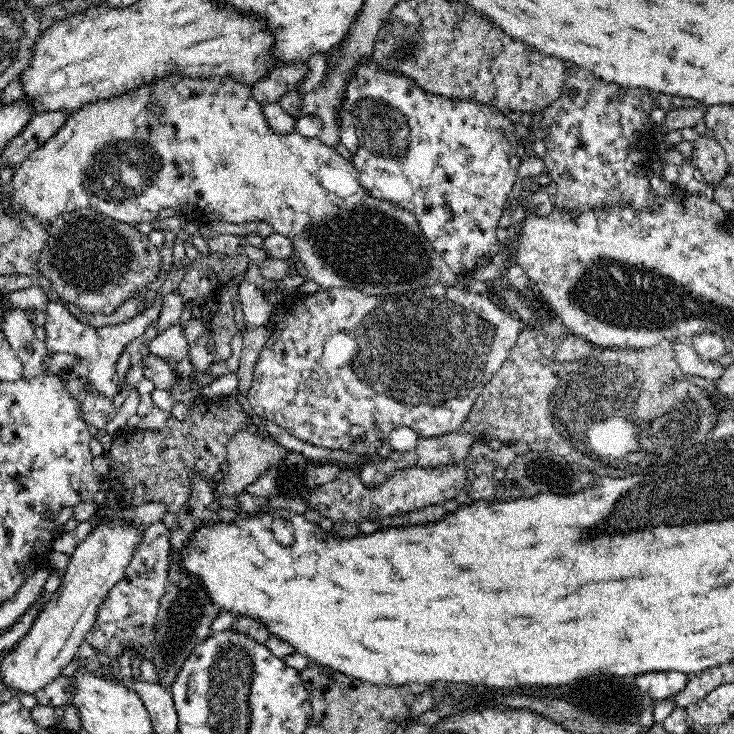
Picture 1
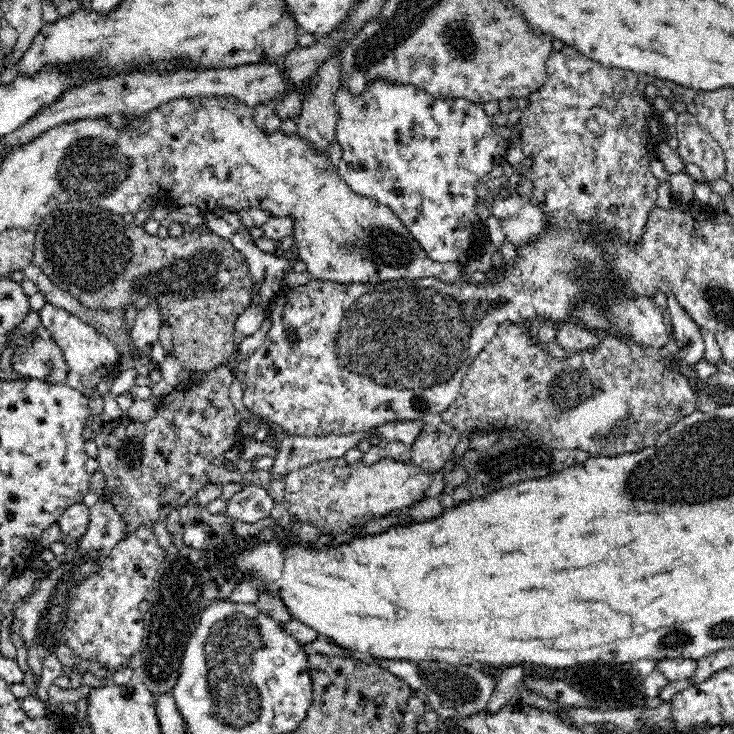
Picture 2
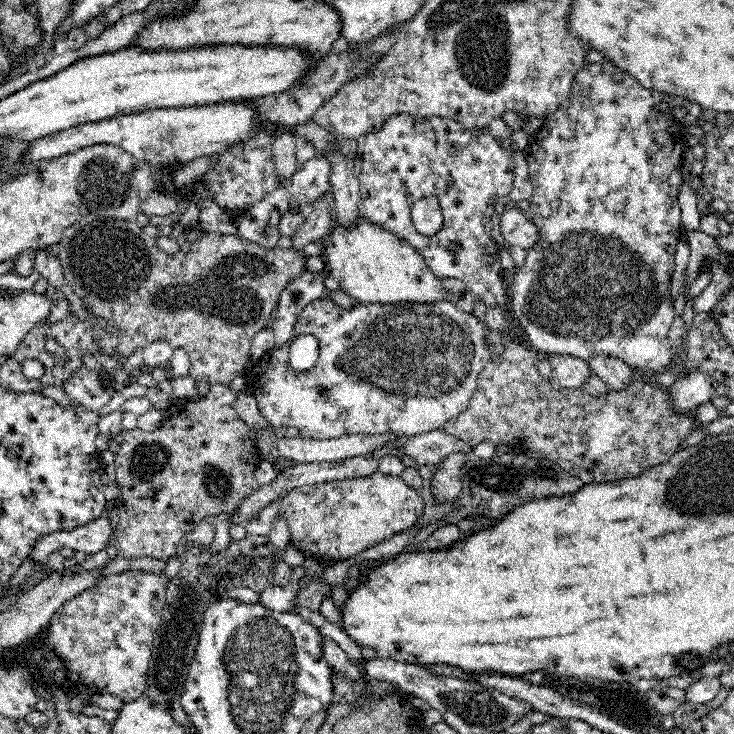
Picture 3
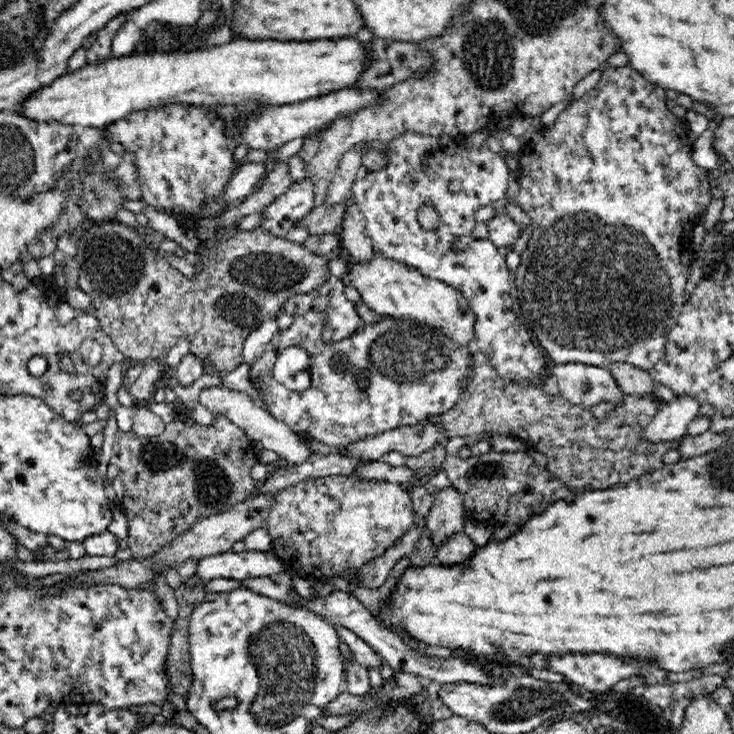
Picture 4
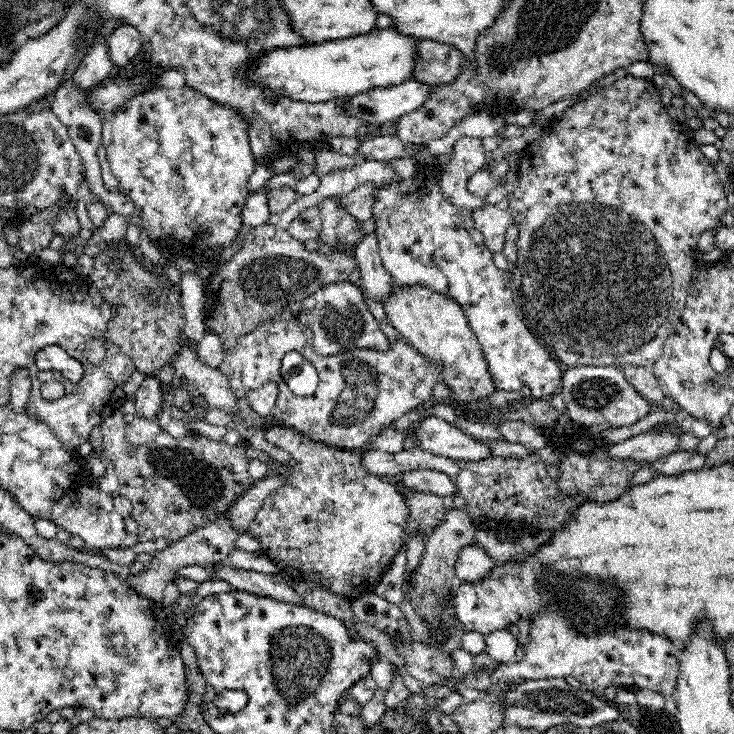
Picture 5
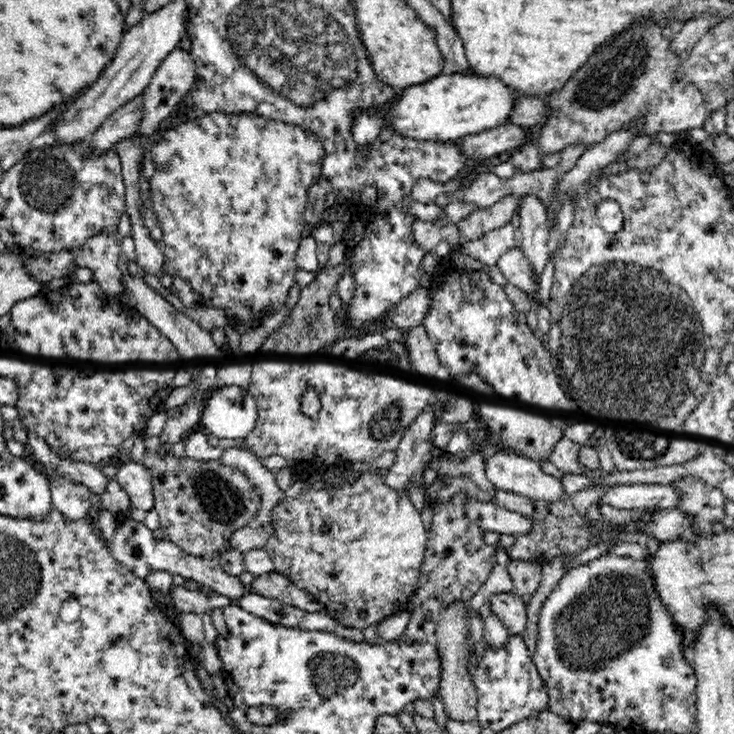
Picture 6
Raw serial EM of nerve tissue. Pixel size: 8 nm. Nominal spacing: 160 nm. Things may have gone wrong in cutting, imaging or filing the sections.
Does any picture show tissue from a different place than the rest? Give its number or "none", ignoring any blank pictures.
none

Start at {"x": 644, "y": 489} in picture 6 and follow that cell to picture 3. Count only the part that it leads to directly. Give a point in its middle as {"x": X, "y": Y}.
{"x": 695, "y": 390}

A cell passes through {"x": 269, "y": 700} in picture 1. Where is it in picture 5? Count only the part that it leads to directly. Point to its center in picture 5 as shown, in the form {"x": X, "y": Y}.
{"x": 296, "y": 665}

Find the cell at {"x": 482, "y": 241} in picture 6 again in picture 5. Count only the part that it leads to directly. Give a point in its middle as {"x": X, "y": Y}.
{"x": 469, "y": 154}

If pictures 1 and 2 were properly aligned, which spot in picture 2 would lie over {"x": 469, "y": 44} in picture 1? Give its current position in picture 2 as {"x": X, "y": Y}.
{"x": 450, "y": 28}

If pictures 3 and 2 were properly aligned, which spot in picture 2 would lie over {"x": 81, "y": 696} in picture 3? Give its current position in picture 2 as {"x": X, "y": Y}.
{"x": 74, "y": 688}

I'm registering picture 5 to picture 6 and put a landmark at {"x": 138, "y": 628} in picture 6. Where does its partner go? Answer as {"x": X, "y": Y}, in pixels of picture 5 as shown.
{"x": 118, "y": 618}

